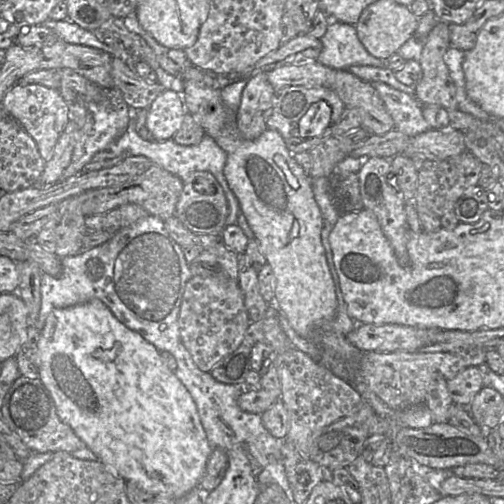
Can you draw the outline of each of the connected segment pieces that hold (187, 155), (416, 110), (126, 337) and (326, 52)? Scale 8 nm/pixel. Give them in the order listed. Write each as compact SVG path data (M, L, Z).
M129 106L129 124L125 133L109 146L109 151L113 153L127 153L130 156L145 156L156 165L162 167L171 174L177 176L182 182L188 183L193 173L199 171L208 171L212 173L218 180L225 193L229 215L226 219L226 226L237 223L237 218L240 210L240 205L237 197L229 187L224 174L224 167L227 160L226 152L216 143L209 135L205 135L201 142L197 145L180 145L173 139L166 141L148 141L143 139L136 130L136 109Z
M383 82L370 83L379 94L394 120L395 129L409 137L415 137L432 128L422 114L422 103L415 97L399 91Z
M99 299L67 308L53 309L44 321L40 330L38 341L38 354L40 359L39 378L49 391L59 418L69 425L75 434L110 470L122 477L125 481L132 481L145 491L156 496L180 498L192 489L199 487L205 473L212 448L208 443L205 431L201 424L197 407L186 387L177 378L164 362L161 353L140 334L129 329L120 322L111 310Z
M331 20L320 40L323 48L318 62L335 70L348 70L354 65L387 68L387 60L376 58L367 51L354 25Z

